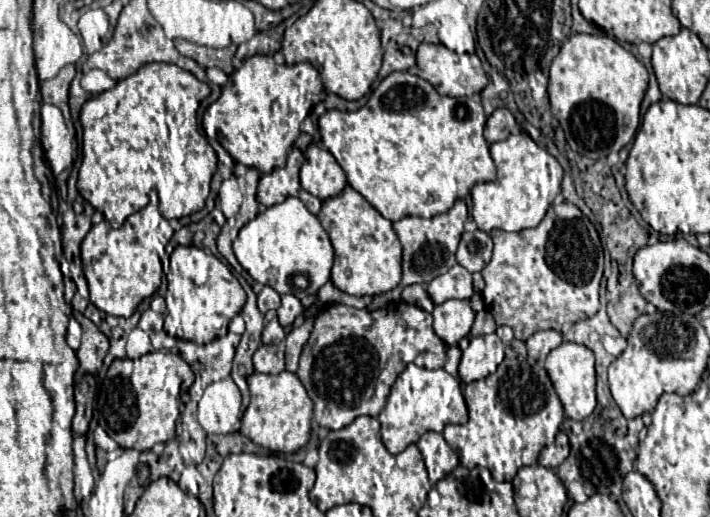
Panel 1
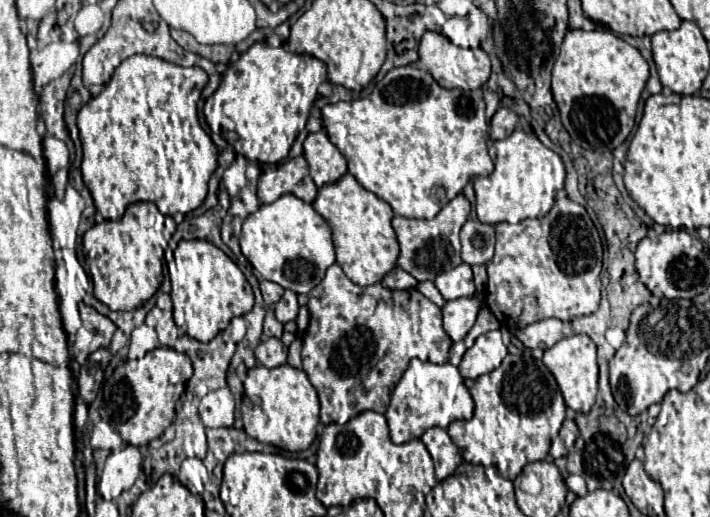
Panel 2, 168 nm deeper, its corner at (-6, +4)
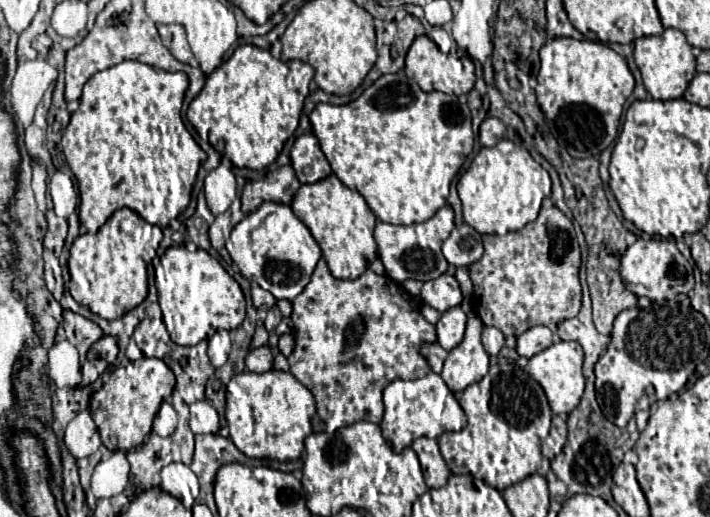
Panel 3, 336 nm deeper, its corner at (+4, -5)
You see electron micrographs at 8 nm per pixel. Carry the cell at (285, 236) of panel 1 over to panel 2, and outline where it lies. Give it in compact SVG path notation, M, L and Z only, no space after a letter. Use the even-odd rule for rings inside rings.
M292 194L280 196L272 204L262 204L244 220L240 248L262 278L296 294L308 294L320 284L326 268L336 262L332 234L326 220L312 208L312 204L306 204Z

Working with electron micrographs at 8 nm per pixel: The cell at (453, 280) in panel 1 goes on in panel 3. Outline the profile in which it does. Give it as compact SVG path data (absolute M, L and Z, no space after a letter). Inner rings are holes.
M442 275L438 279L426 281L422 285L420 297L424 303L428 303L430 307L434 307L440 313L462 303L462 291L460 291L460 285L454 279L454 275Z

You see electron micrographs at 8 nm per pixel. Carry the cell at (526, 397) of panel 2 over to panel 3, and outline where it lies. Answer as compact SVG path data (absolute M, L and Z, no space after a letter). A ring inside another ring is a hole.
M498 363L498 369L496 375L488 373L482 381L464 389L460 405L468 423L458 433L440 435L438 445L452 473L470 473L478 479L486 479L490 487L504 491L538 471L543 459L541 443L550 431L552 411L542 387L524 369L516 363Z

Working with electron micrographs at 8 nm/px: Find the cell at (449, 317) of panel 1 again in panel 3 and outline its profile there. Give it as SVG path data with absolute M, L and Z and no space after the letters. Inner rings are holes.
M460 305L444 311L442 317L440 317L440 321L436 323L438 343L446 351L452 351L464 339L464 329L466 329L466 313L462 311Z

